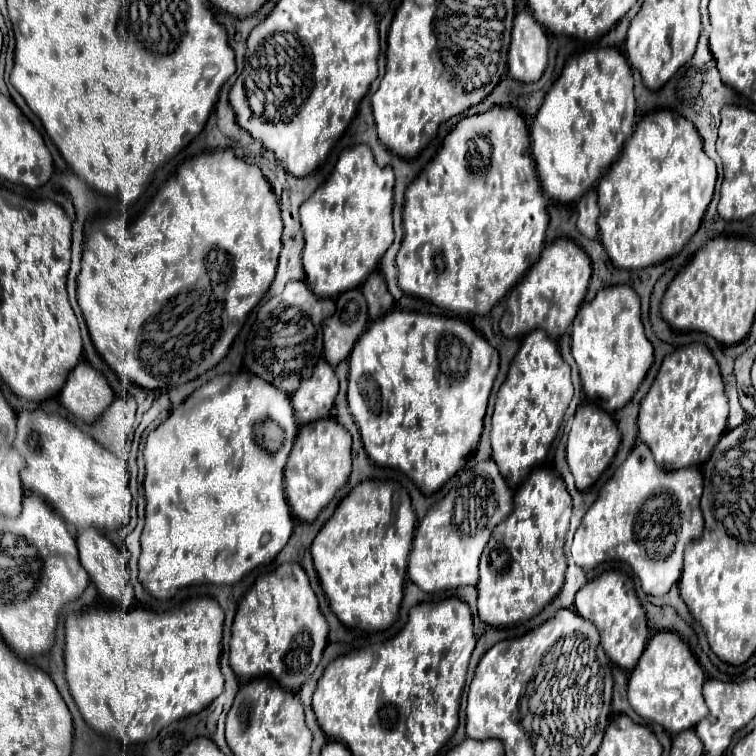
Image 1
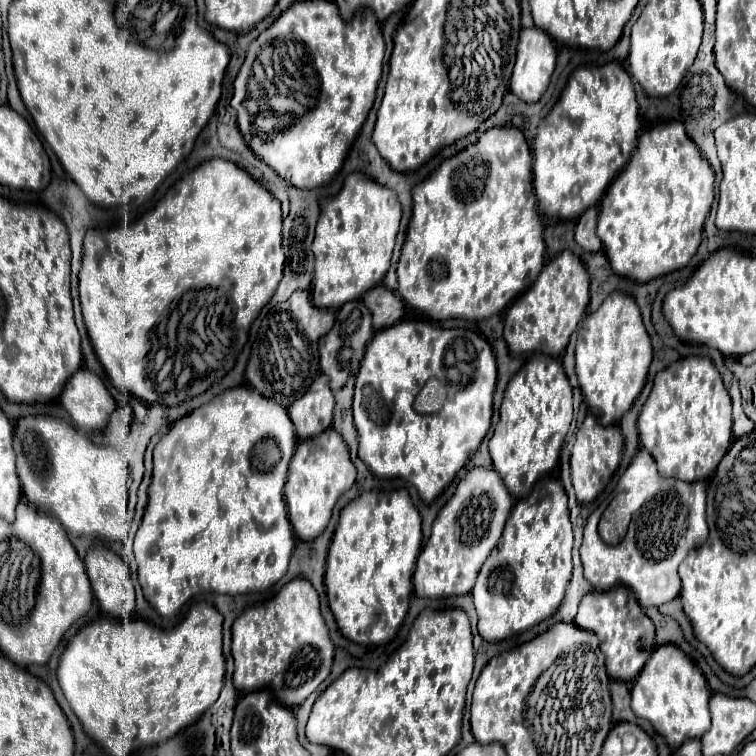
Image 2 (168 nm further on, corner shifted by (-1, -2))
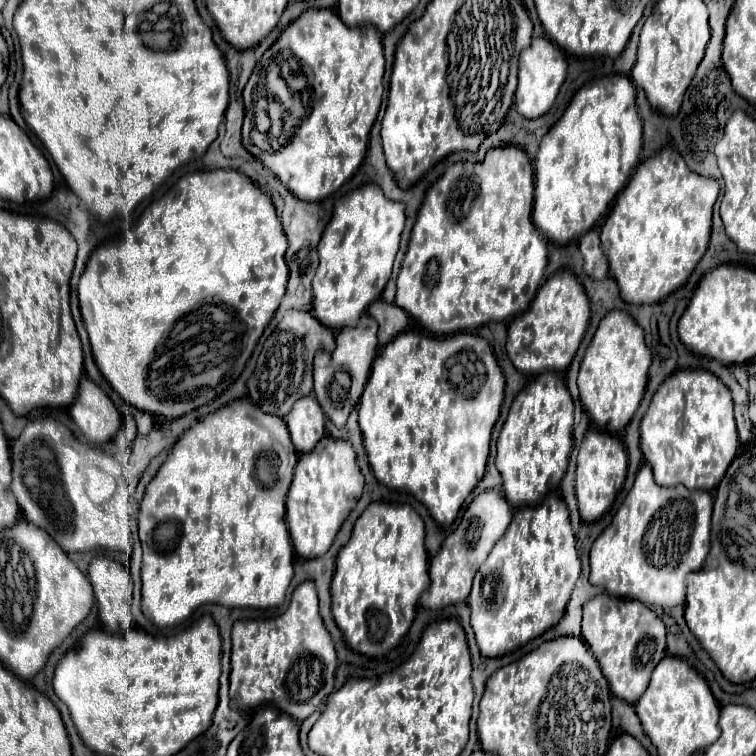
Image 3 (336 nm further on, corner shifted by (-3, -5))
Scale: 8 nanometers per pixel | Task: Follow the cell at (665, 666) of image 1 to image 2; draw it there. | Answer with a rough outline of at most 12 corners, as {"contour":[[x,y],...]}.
{"contour":[[675,645],[649,657],[631,709],[671,749],[711,727],[711,689]]}

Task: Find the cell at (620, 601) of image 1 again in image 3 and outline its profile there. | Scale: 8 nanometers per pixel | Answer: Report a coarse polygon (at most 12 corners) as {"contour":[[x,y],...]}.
{"contour":[[607,594],[581,638],[611,692],[635,704],[665,656],[663,620]]}

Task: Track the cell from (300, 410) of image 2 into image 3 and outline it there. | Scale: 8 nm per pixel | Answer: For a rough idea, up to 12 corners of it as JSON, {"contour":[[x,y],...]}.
{"contour":[[305,396],[285,418],[297,452],[325,434],[325,414]]}

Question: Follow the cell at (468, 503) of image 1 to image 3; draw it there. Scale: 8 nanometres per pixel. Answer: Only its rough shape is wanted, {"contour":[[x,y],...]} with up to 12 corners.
{"contour":[[483,490],[429,562],[421,606],[467,600],[473,576],[511,524]]}

